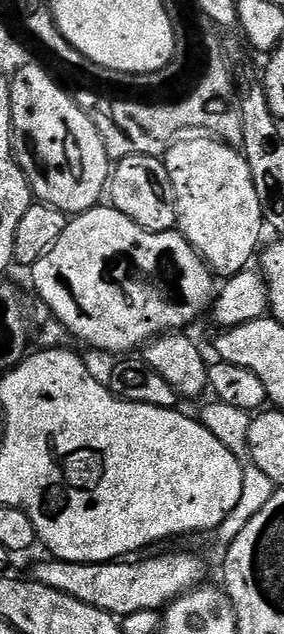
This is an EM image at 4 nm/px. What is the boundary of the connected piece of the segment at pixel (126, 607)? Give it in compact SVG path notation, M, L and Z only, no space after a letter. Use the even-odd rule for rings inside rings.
M178 551L175 555L152 557L136 564L128 561L113 563L72 563L47 559L36 564L31 578L42 585L68 593L77 600L115 617L125 617L136 612L160 611L195 587L203 586L206 563L198 555ZM130 563L130 564L128 564Z

